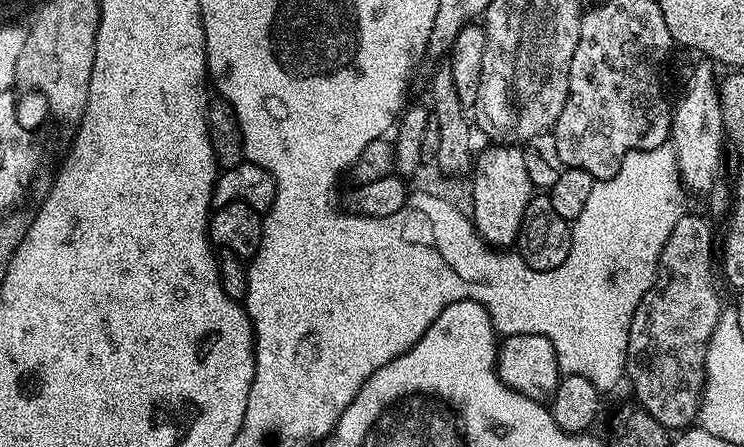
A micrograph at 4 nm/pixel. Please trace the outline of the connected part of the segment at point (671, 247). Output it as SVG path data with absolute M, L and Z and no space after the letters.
M681 214L678 222L674 222L674 230L670 230L670 238L666 238L666 246L662 246L654 282L634 310L626 361L626 380L632 383L632 392L636 395L633 397L669 430L687 430L697 423L700 415L700 399L704 396L706 383L708 346L712 343L714 328L718 326L718 315L712 313L721 307L716 276L718 280L717 269L716 272L712 269L711 226L700 216Z

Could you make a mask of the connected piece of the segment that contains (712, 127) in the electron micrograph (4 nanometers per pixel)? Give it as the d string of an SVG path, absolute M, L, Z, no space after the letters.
M707 58L699 62L701 64L693 70L692 77L688 80L688 93L680 101L675 101L670 147L676 154L681 185L689 193L692 191L708 194L717 183L715 180L716 170L720 166L720 147L723 146L724 140L726 141L726 133L724 115L720 109L720 86L715 72L717 69L713 61Z

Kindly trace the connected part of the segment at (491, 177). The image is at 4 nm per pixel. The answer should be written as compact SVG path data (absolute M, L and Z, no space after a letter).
M493 143L492 148L488 148L484 153L477 155L474 160L474 167L470 173L472 180L472 212L470 219L476 225L476 232L484 239L487 244L492 245L497 250L508 250L515 245L522 218L526 214L526 206L534 195L534 189L530 178L526 175L526 158L524 157L523 147L515 144Z

